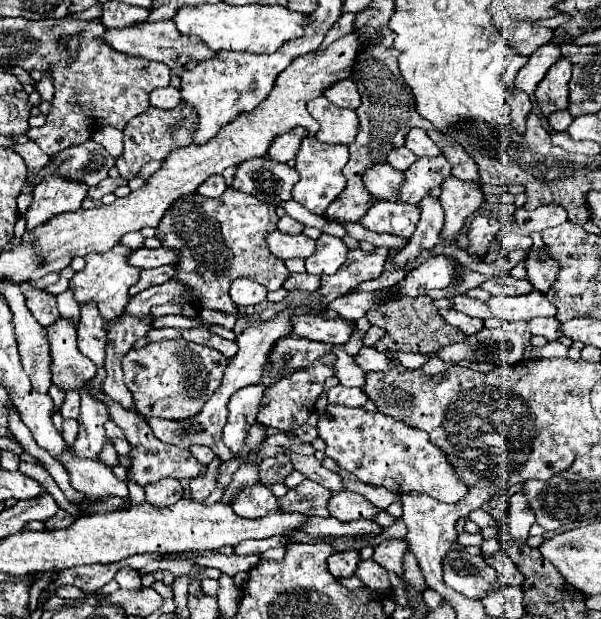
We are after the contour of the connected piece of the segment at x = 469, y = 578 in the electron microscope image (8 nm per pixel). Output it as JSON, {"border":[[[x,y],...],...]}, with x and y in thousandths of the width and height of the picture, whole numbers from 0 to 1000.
{"border":[[[752,892],[739,905],[739,940],[775,966],[802,969],[825,956],[822,940],[835,940],[802,898]]]}

